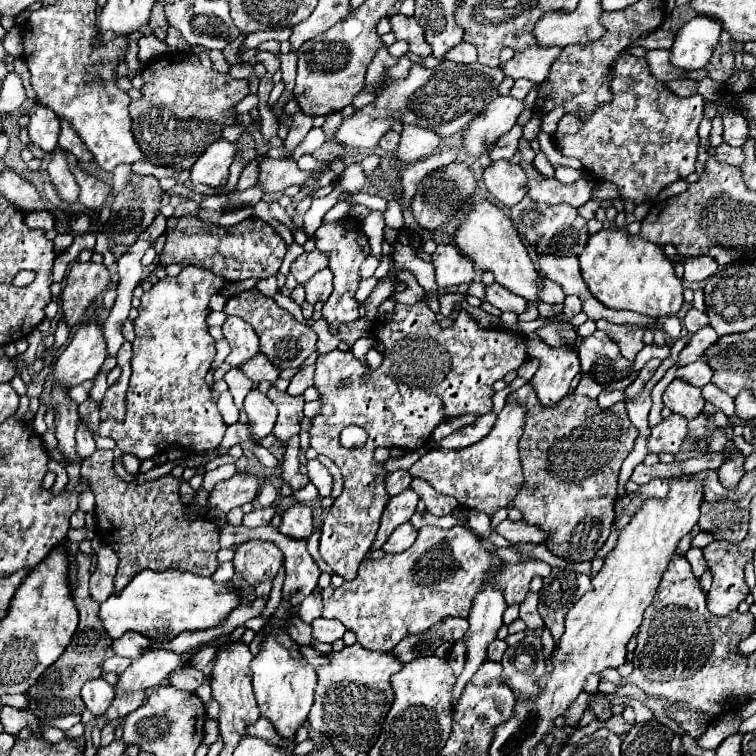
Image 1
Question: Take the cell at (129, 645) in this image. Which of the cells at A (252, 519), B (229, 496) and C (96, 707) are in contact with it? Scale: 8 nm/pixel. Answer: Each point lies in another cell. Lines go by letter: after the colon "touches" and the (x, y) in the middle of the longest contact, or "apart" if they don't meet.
A: apart
B: apart
C: apart

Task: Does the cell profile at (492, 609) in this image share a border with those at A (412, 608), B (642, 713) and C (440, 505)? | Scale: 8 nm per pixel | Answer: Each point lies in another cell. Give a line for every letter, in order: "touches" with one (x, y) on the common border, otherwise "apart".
A: touches (501, 592)
B: apart
C: apart

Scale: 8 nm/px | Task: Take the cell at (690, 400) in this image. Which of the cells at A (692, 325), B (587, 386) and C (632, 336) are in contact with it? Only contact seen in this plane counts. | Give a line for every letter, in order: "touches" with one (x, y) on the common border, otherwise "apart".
A: apart
B: apart
C: apart

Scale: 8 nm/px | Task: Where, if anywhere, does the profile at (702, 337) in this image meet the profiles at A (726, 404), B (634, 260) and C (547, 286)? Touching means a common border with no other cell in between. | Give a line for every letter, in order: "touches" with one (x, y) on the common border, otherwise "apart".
A: apart
B: apart
C: apart

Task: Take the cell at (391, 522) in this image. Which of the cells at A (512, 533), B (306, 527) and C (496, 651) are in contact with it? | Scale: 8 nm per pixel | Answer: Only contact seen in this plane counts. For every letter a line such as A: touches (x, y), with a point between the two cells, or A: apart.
A: apart
B: apart
C: apart

